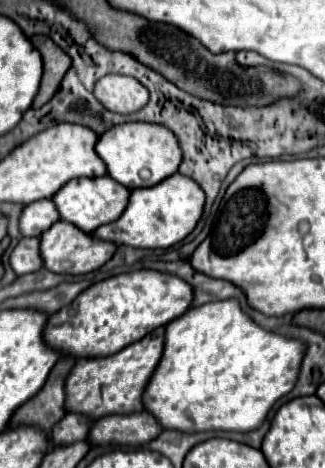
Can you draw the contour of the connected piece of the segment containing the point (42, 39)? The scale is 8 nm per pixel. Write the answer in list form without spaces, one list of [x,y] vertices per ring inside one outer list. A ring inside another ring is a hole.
[[[32,36],[30,40],[38,48],[38,52],[42,54],[42,60],[44,60],[44,74],[42,74],[40,92],[32,104],[32,108],[42,108],[42,104],[50,102],[54,98],[54,92],[58,92],[62,78],[66,76],[66,72],[72,66],[72,60],[48,36]]]

